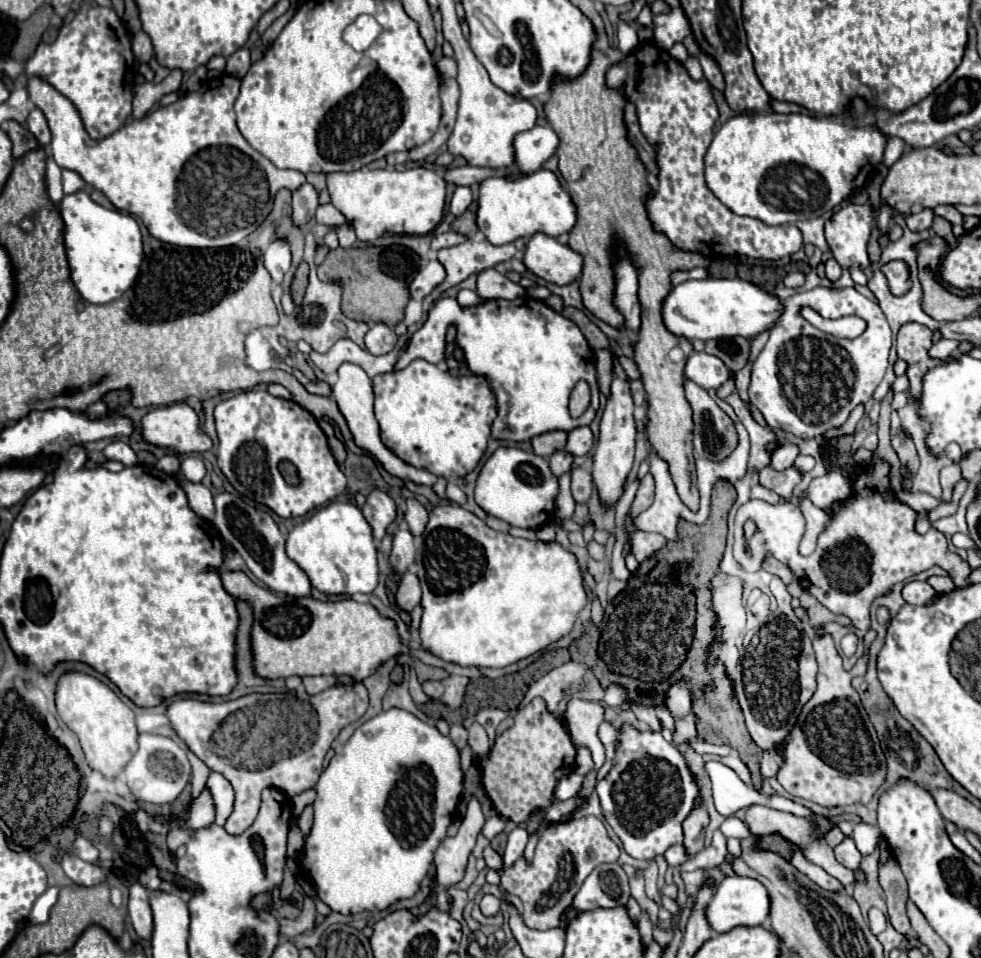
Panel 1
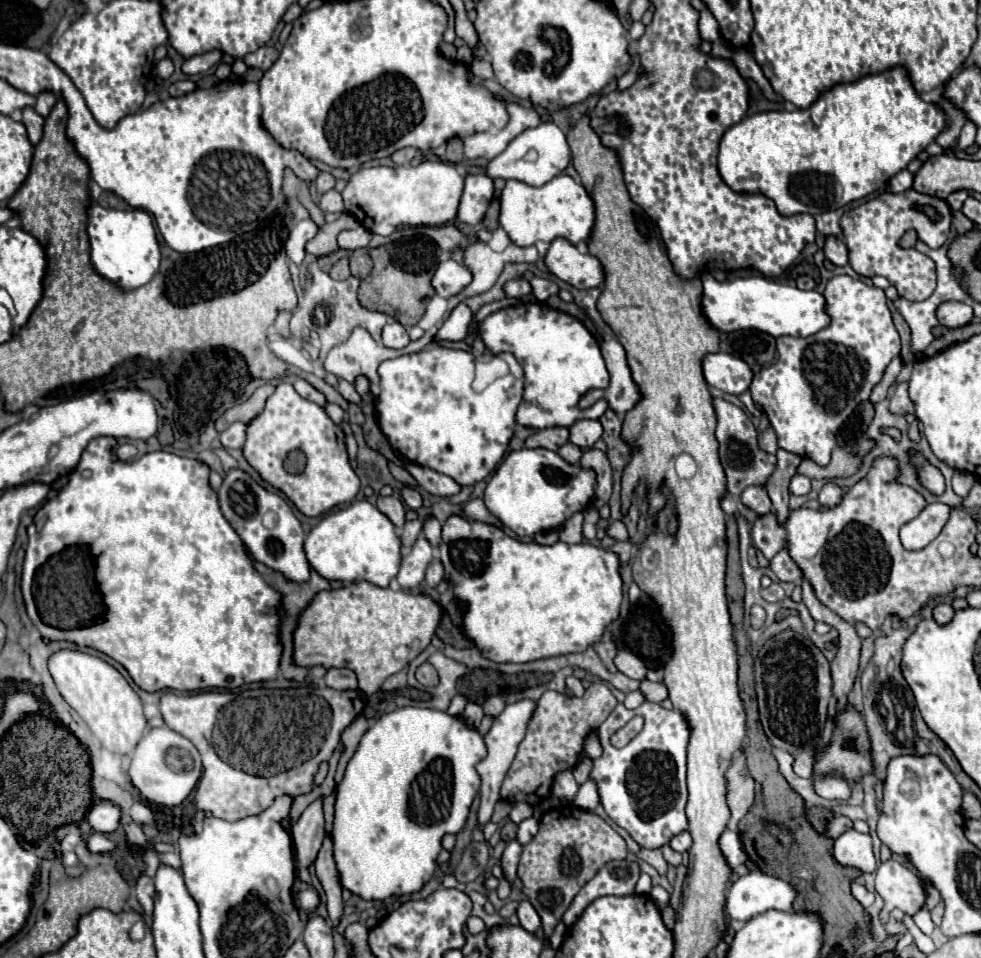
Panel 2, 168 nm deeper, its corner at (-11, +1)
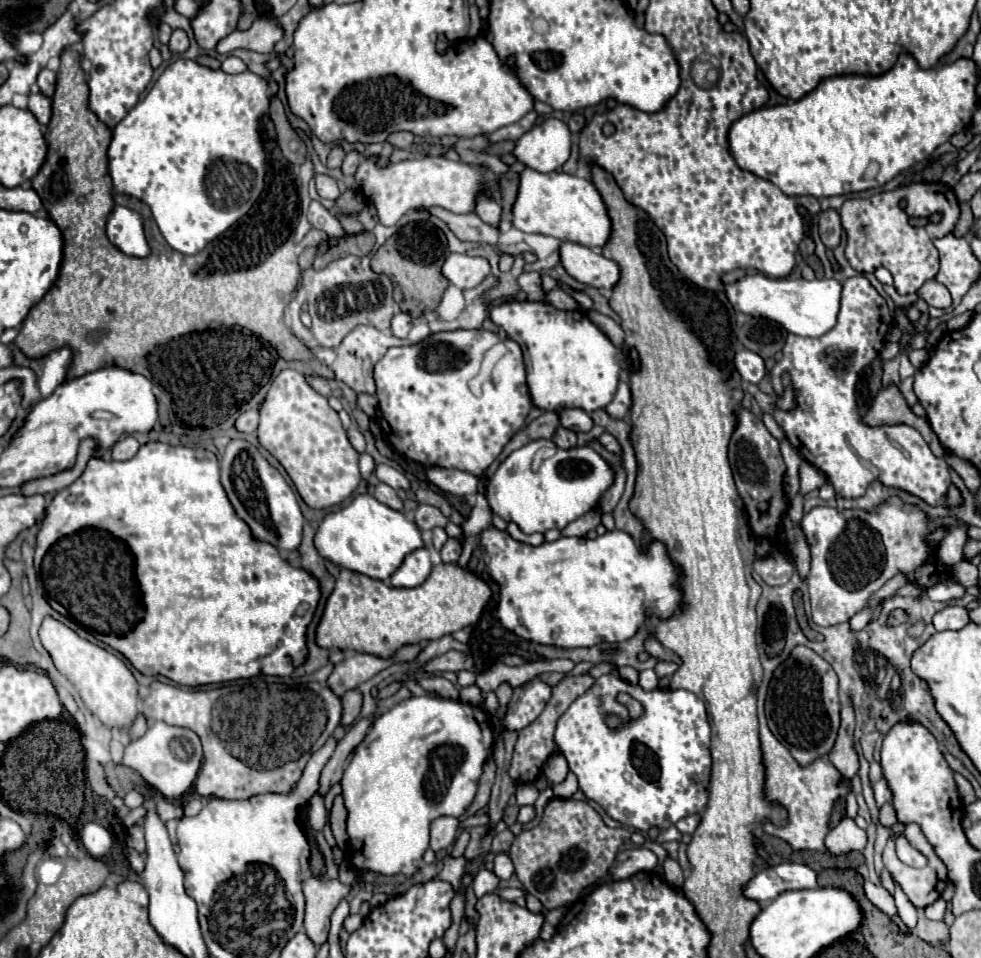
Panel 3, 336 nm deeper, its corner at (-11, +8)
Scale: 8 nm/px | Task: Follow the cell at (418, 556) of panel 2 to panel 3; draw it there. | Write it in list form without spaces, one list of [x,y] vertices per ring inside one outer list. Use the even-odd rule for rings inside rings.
[[[422,547],[404,557],[402,565],[396,569],[390,583],[394,587],[418,587],[426,581],[430,571],[432,571],[430,551],[426,547]]]

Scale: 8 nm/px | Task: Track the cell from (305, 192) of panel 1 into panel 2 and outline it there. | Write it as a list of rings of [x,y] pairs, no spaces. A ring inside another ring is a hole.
[[[320,172],[316,182],[314,182],[316,184],[316,192],[322,196],[324,192],[328,192],[334,186],[334,182],[336,182],[336,178],[330,172]]]

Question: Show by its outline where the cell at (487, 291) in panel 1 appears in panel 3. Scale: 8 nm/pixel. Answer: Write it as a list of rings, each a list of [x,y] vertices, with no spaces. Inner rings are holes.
[[[522,273],[518,277],[518,285],[524,293],[528,293],[528,299],[532,299],[532,301],[544,299],[544,293],[540,287],[540,273]]]

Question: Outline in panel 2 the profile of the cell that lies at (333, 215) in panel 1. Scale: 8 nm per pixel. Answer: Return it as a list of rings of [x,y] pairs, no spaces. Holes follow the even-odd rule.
[[[334,188],[328,190],[328,192],[324,192],[324,194],[320,196],[320,208],[322,208],[324,212],[342,212],[342,210],[344,210],[344,204],[342,204],[340,192],[336,192]]]

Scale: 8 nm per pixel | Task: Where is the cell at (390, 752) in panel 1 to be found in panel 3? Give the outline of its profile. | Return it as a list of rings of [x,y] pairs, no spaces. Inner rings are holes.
[[[422,695],[422,697],[410,697],[406,701],[400,701],[398,705],[394,705],[392,709],[384,711],[374,723],[372,723],[372,729],[368,729],[368,737],[364,737],[364,741],[354,749],[354,755],[348,763],[348,767],[344,769],[344,775],[342,775],[342,797],[344,797],[344,805],[346,805],[346,811],[348,811],[348,817],[346,817],[346,831],[348,831],[348,839],[350,839],[350,865],[358,871],[358,873],[366,873],[366,871],[372,871],[372,873],[378,873],[378,875],[398,875],[398,873],[404,873],[404,875],[414,875],[418,869],[420,869],[420,863],[422,863],[422,857],[428,849],[428,843],[430,843],[430,825],[434,819],[438,817],[462,817],[466,813],[466,809],[470,807],[470,803],[474,801],[476,797],[476,789],[478,789],[478,779],[482,775],[482,767],[484,767],[484,761],[488,759],[490,755],[490,749],[492,749],[492,723],[490,723],[490,717],[484,709],[468,705],[464,701],[452,701],[452,699],[442,699],[442,697],[436,697],[436,695]]]

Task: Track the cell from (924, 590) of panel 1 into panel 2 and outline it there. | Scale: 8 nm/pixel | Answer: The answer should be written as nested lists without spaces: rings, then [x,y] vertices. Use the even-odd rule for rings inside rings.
[[[938,604],[936,608],[934,608],[934,620],[936,620],[936,624],[940,624],[940,626],[944,626],[944,624],[948,624],[952,618],[954,618],[954,608],[950,606],[950,604]]]

